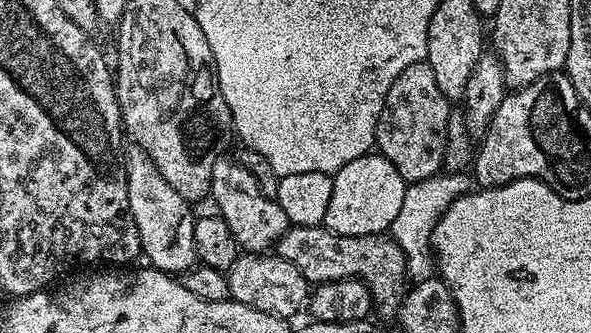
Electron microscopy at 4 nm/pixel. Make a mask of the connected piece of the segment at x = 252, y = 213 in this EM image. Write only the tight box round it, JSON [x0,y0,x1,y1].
[209,156,292,255]

